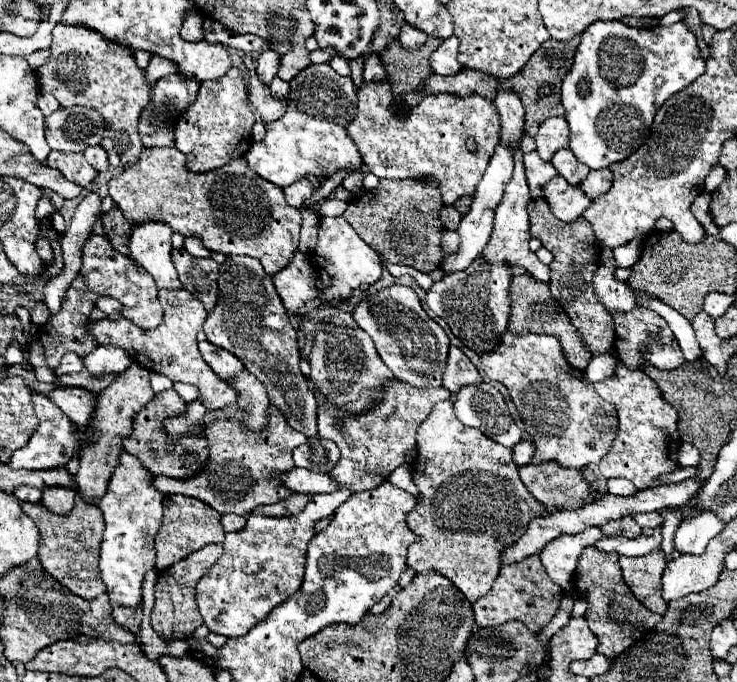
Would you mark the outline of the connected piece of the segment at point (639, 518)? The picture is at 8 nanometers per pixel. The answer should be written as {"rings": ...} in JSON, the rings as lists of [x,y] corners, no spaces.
{"rings":[[[651,512],[651,514],[631,514],[633,520],[643,528],[643,526],[649,526],[649,528],[655,528],[661,524],[661,516],[657,512]]]}

